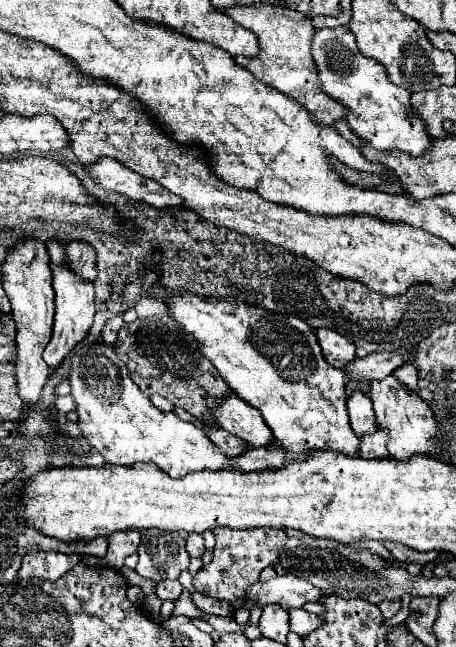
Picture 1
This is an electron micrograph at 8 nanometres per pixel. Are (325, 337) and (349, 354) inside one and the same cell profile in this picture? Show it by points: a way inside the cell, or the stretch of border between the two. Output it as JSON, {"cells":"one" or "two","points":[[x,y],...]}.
{"cells":"one","points":[[336,350]]}

